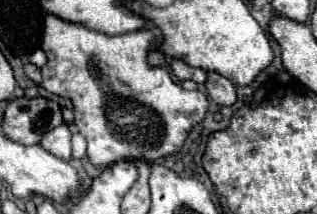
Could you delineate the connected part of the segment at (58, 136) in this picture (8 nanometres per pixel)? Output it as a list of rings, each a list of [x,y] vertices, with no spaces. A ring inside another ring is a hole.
[[[65,123],[45,133],[39,145],[59,159],[67,159],[67,161],[71,159],[71,131],[67,129]]]

